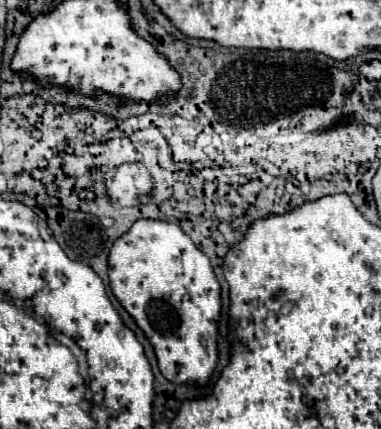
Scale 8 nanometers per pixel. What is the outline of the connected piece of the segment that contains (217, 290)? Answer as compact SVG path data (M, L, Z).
M137 220L127 234L115 240L109 254L111 290L123 308L135 318L137 326L145 330L155 348L161 374L175 384L205 386L219 362L217 332L221 318L221 286L213 274L209 258L193 244L179 224L167 220Z

